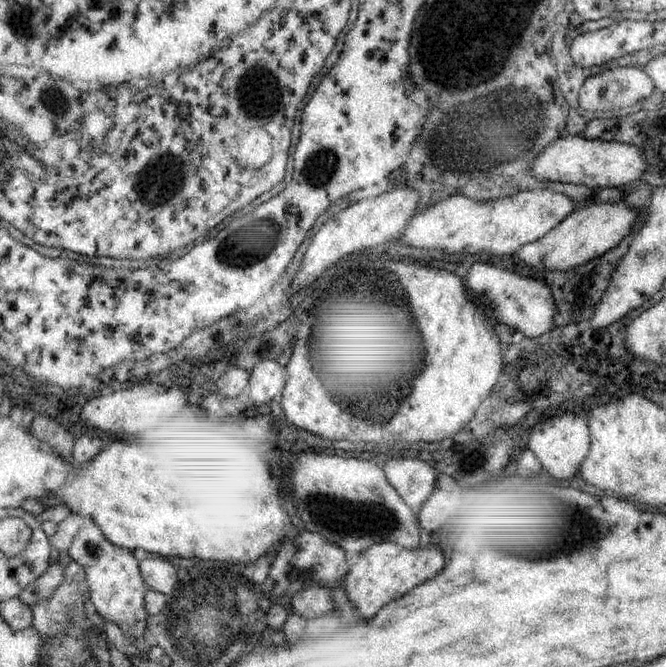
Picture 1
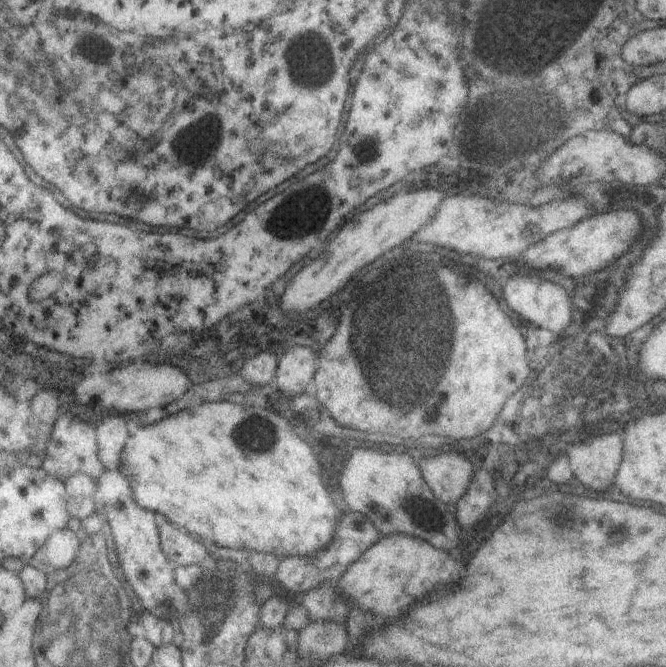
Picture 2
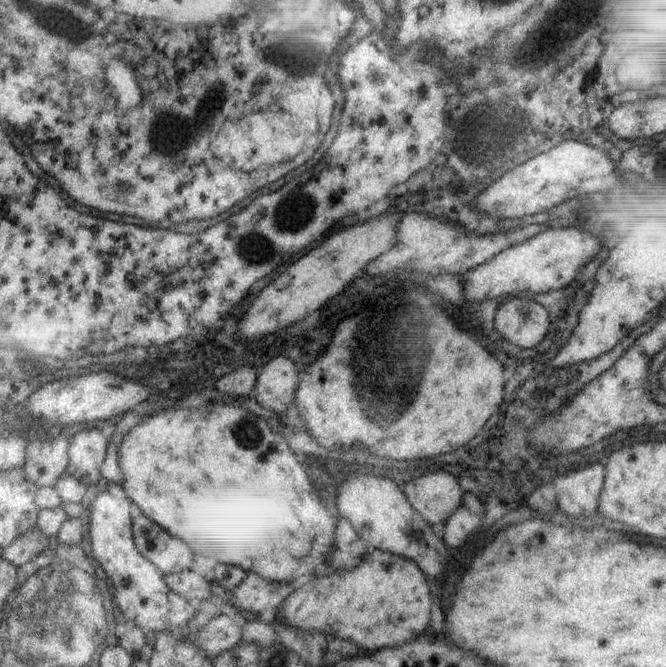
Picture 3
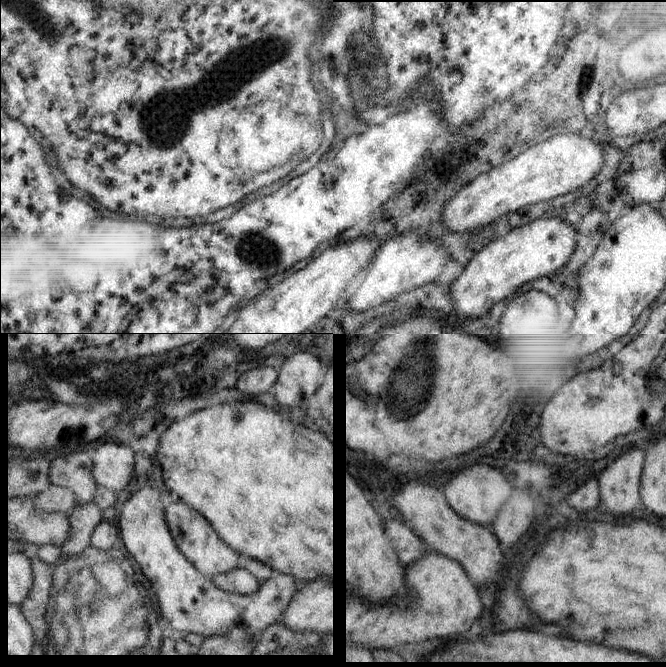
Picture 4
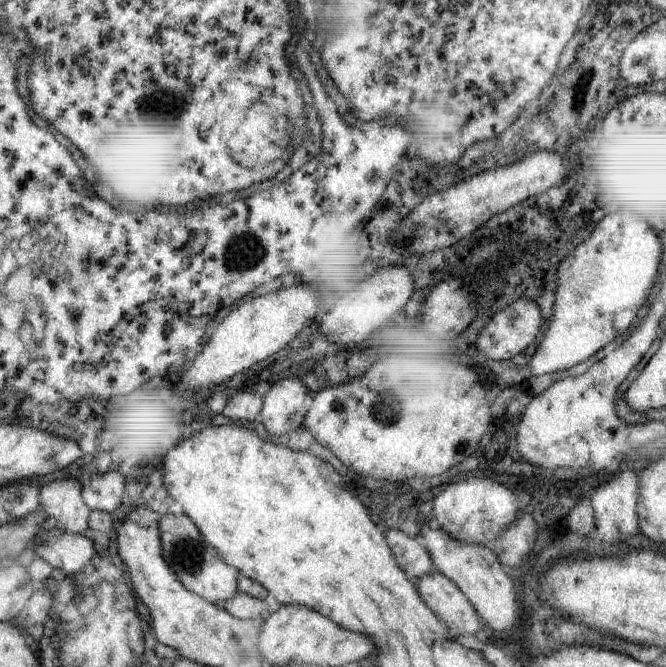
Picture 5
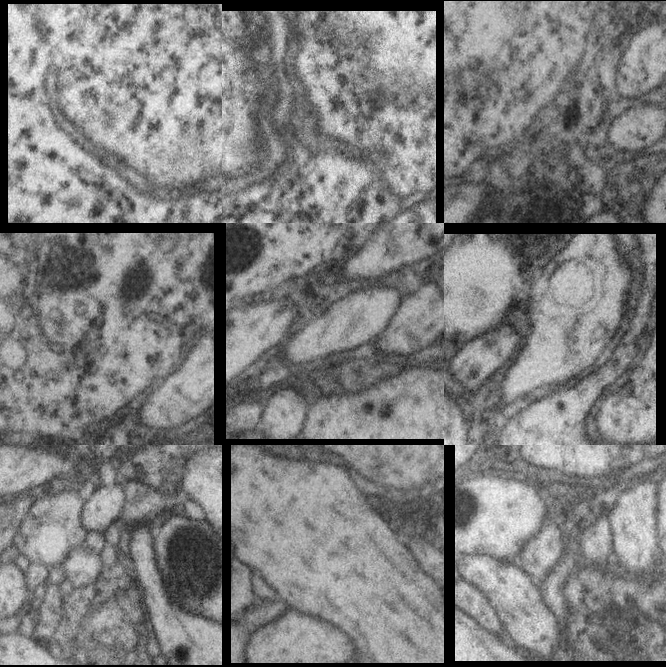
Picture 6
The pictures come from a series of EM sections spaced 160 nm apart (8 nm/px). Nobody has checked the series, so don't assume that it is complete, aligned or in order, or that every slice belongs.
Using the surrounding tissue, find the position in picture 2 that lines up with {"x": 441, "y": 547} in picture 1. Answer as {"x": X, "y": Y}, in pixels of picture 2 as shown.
{"x": 463, "y": 535}

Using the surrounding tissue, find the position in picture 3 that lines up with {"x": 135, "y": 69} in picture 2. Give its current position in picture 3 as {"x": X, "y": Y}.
{"x": 132, "y": 64}

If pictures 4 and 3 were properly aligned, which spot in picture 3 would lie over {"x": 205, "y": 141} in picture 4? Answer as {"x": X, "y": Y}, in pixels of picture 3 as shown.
{"x": 198, "y": 140}

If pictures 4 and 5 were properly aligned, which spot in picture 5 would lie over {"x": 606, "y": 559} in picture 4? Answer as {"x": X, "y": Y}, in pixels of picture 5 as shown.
{"x": 593, "y": 564}

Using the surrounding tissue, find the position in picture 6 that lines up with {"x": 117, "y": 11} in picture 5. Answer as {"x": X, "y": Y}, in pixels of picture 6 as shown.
{"x": 125, "y": 14}

